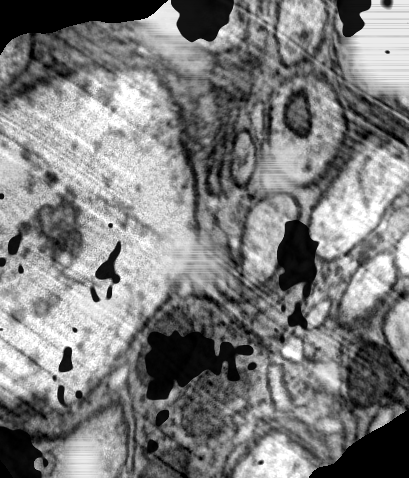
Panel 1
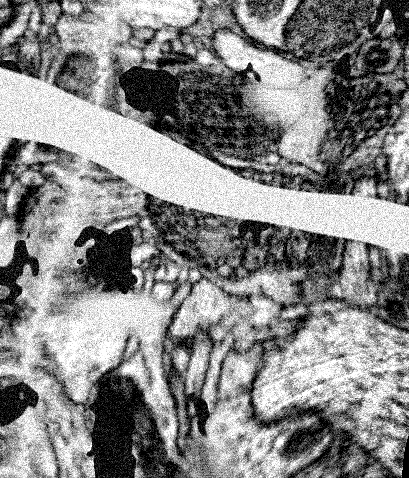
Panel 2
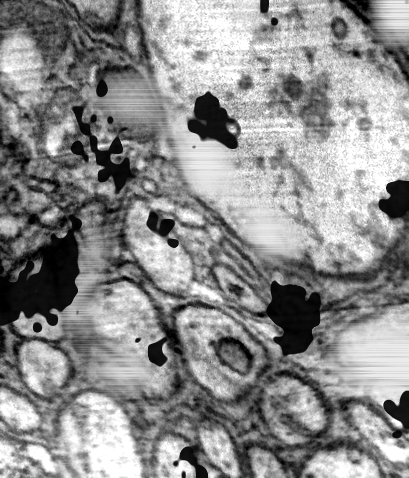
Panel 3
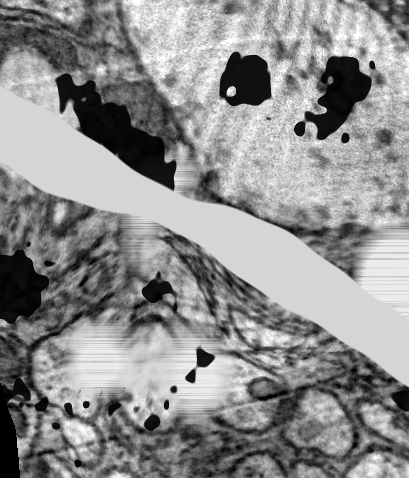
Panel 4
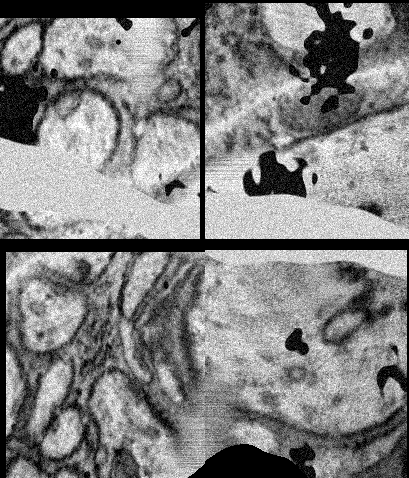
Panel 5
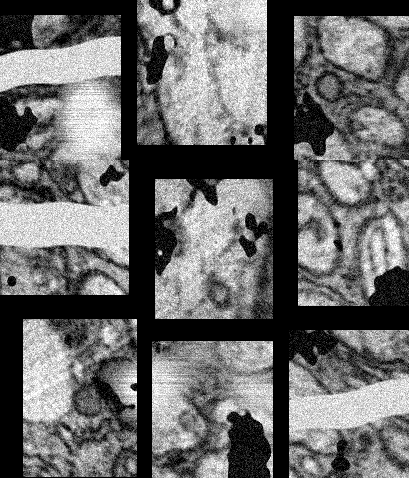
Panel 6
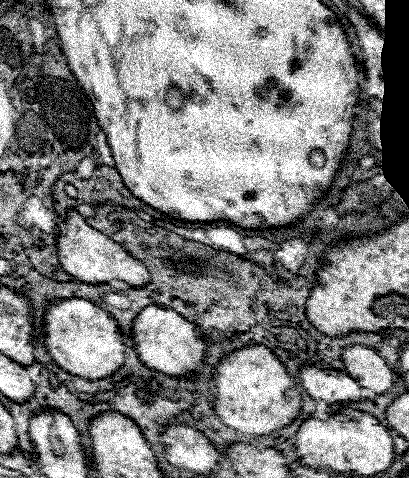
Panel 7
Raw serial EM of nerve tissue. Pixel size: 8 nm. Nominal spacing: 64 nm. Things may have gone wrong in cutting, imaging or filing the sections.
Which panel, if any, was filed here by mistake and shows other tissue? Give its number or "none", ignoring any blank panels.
2

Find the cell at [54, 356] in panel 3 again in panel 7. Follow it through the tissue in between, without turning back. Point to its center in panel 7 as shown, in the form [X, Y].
[13, 380]

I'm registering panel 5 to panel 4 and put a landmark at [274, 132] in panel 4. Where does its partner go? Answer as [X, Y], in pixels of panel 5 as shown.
[278, 288]

